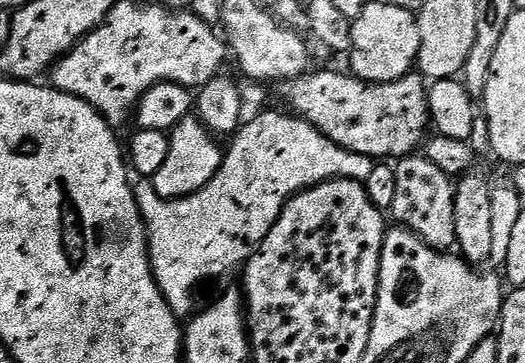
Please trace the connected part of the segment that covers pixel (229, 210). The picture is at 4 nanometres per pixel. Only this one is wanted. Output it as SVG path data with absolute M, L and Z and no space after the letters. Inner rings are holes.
M263 111L256 119L248 118L230 140L219 171L197 193L183 199L162 199L150 181L134 184L135 200L147 226L147 251L151 254L151 272L174 315L187 317L196 310L195 290L206 279L219 279L231 270L242 268L256 247L273 229L277 217L287 200L307 187L315 187L326 179L358 179L366 181L373 173L376 160L367 155L353 153L325 137L312 123L294 114L282 115L279 111Z

